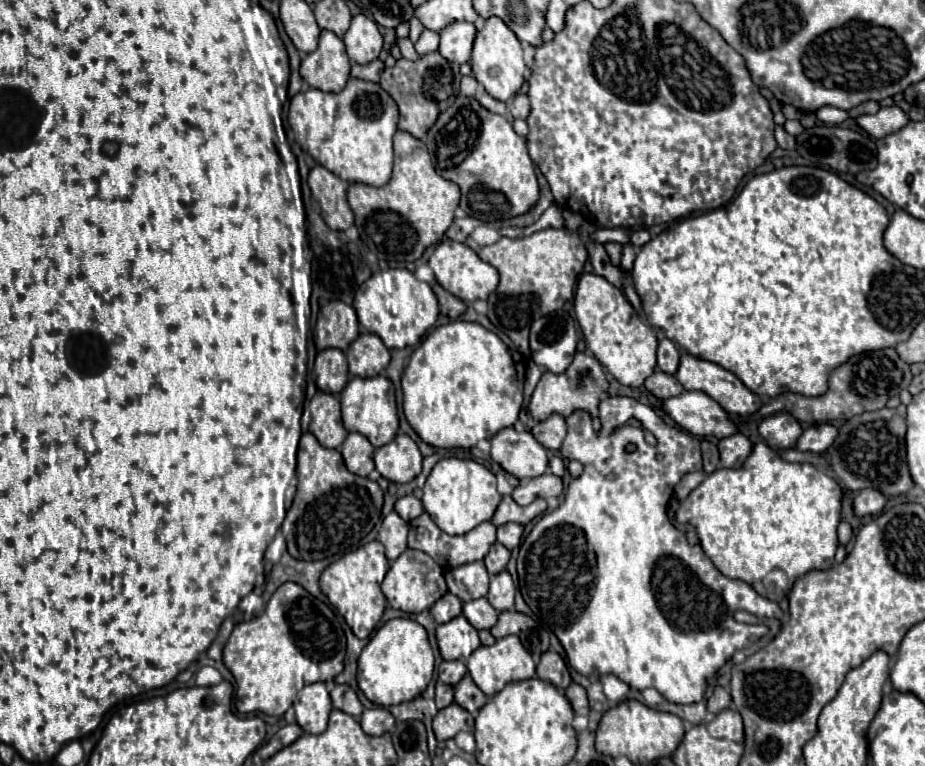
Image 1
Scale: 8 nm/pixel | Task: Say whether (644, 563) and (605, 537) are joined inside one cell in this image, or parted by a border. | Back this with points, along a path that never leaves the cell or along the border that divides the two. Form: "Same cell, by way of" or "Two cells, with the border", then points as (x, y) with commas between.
Same cell, by way of (628, 564)

